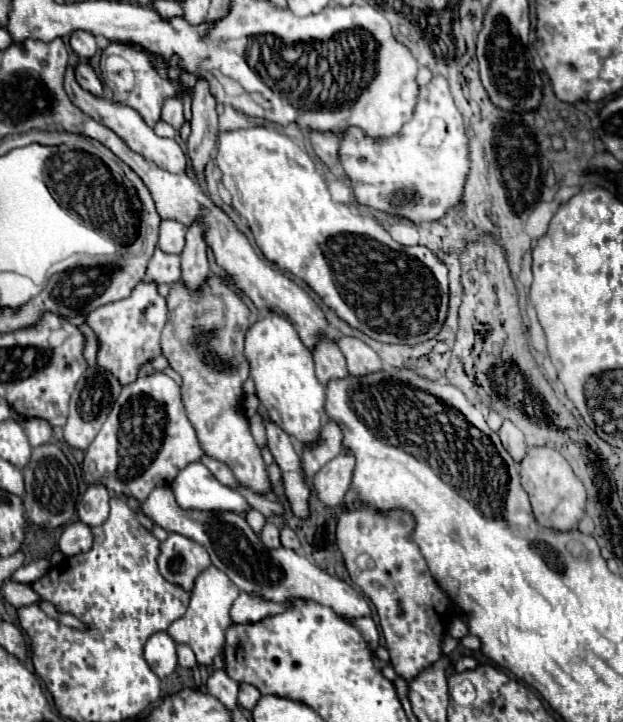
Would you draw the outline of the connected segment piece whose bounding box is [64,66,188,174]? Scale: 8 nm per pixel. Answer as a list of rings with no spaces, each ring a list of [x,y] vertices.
[[[68,66],[68,68],[66,68],[64,88],[66,88],[66,92],[68,92],[70,100],[72,100],[72,102],[82,110],[82,112],[86,112],[86,114],[88,114],[88,116],[92,116],[96,122],[100,122],[100,124],[108,126],[110,130],[114,130],[114,132],[116,132],[116,134],[118,134],[118,136],[128,144],[128,148],[130,148],[130,150],[138,152],[140,156],[144,156],[144,158],[148,158],[148,160],[154,160],[160,168],[164,168],[164,170],[168,170],[168,172],[182,174],[182,172],[186,170],[188,160],[186,160],[186,154],[182,152],[182,148],[178,146],[178,142],[176,142],[176,140],[156,136],[156,134],[154,134],[154,130],[152,130],[144,120],[142,120],[142,116],[140,116],[134,108],[130,108],[130,106],[126,106],[126,104],[120,104],[120,102],[116,102],[116,100],[112,100],[112,98],[92,96],[88,90],[82,90],[82,88],[78,86],[78,82],[74,80],[74,70],[72,70],[72,66]]]

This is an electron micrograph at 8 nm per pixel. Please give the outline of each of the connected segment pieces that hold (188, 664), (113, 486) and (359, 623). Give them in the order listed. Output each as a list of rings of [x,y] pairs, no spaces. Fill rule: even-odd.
[[[178,644],[176,652],[178,652],[178,666],[182,666],[182,668],[194,668],[196,666],[194,652],[186,644]]]
[[[156,372],[152,376],[140,376],[138,380],[122,388],[120,396],[116,398],[116,404],[112,406],[112,412],[108,414],[108,420],[84,452],[82,472],[88,484],[104,484],[116,496],[134,496],[138,502],[144,502],[152,488],[172,484],[176,474],[188,464],[198,462],[202,454],[204,452],[196,440],[196,430],[186,416],[178,384],[166,374]]]
[[[364,616],[364,618],[358,618],[358,620],[350,620],[350,622],[362,632],[362,636],[370,644],[370,648],[376,650],[376,646],[378,646],[378,628],[376,628],[374,620],[370,616]]]

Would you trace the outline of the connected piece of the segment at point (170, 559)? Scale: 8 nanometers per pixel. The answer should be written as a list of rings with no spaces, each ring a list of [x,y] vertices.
[[[170,532],[164,542],[160,542],[160,556],[158,568],[160,574],[170,582],[186,592],[192,590],[196,576],[210,566],[210,556],[204,546],[196,544],[194,540]]]

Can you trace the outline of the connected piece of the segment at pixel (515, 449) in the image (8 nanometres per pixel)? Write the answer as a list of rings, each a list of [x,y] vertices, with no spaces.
[[[504,420],[502,424],[502,430],[500,430],[500,440],[504,444],[504,448],[508,450],[508,454],[520,462],[524,460],[524,452],[528,452],[528,446],[526,446],[526,440],[524,440],[524,434],[508,420]]]

